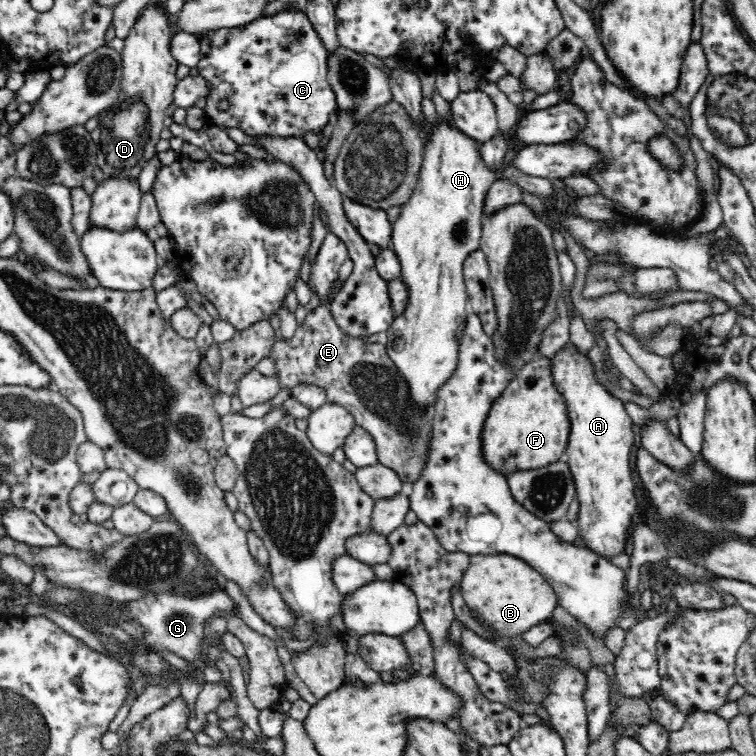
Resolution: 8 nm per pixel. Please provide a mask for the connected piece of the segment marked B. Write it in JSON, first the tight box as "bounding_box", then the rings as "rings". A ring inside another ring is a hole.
{"bounding_box":[459,554,563,669],"rings":[[[508,554],[470,556],[469,566],[459,587],[471,616],[486,632],[491,632],[486,640],[503,648],[517,667],[526,669],[538,659],[556,657],[563,651],[560,642],[553,638],[534,648],[522,637],[532,626],[549,622],[559,603],[550,583],[522,559]]]}

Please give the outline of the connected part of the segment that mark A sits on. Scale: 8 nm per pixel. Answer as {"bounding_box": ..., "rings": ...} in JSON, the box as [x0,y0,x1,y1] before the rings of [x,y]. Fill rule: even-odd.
{"bounding_box":[550,341,637,557],"rings":[[[570,341],[550,359],[552,363],[552,383],[556,391],[564,398],[564,405],[568,411],[570,434],[564,457],[572,473],[576,495],[580,503],[577,521],[582,528],[582,536],[588,546],[602,557],[612,556],[624,552],[626,540],[631,535],[632,516],[636,508],[636,494],[634,494],[634,480],[630,467],[630,454],[637,437],[632,426],[634,423],[624,408],[624,402],[612,394],[598,380],[594,365],[588,354],[578,351]]]}

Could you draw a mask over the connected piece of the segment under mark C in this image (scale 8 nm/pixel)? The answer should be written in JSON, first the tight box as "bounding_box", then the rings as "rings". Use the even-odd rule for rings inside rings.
{"bounding_box":[197,8,336,141],"rings":[[[287,8],[274,15],[261,16],[243,27],[221,28],[202,34],[204,35],[199,39],[201,50],[197,69],[199,75],[210,85],[203,109],[204,124],[217,126],[225,132],[239,128],[255,140],[294,137],[304,141],[308,133],[318,135],[330,123],[336,101],[327,79],[328,50],[306,12]],[[226,98],[230,101],[230,109],[219,110],[218,102]]]}

